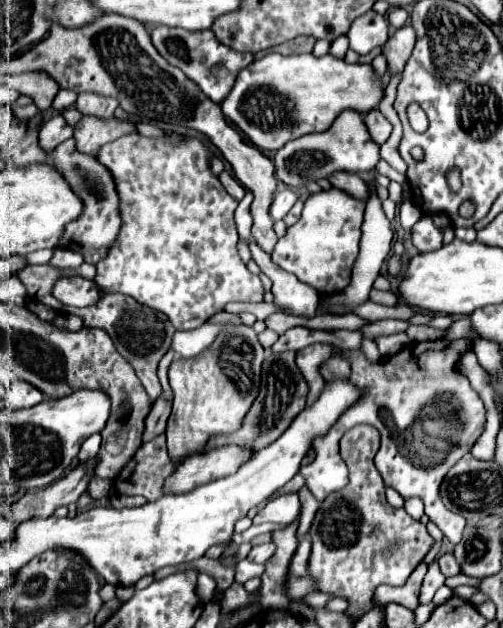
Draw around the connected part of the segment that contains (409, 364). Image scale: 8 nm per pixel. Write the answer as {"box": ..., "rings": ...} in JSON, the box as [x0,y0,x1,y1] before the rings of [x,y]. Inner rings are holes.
{"box":[297,338,487,544],"rings":[[[443,338],[443,340],[435,340],[435,342],[411,342],[401,352],[393,354],[391,358],[389,356],[381,358],[379,362],[369,362],[361,350],[341,350],[341,348],[335,348],[335,346],[329,346],[329,344],[313,344],[313,346],[307,346],[305,350],[299,350],[297,352],[297,368],[301,368],[301,372],[305,374],[305,382],[309,386],[307,406],[311,406],[313,400],[317,400],[321,396],[325,380],[323,380],[319,368],[333,354],[341,354],[345,360],[349,360],[349,364],[351,364],[351,382],[357,388],[361,388],[361,398],[353,406],[349,406],[349,410],[345,410],[345,414],[341,414],[341,418],[329,428],[329,432],[323,434],[321,438],[313,438],[315,460],[307,468],[299,470],[305,476],[307,488],[313,492],[313,496],[319,502],[323,502],[329,494],[333,494],[337,490],[343,490],[347,486],[347,466],[345,466],[345,462],[341,460],[341,454],[339,454],[339,440],[349,428],[353,428],[357,424],[369,424],[369,426],[375,426],[381,434],[381,448],[377,452],[375,466],[377,466],[379,474],[383,476],[385,486],[395,488],[405,500],[413,498],[413,496],[421,498],[423,504],[425,504],[425,514],[429,516],[429,520],[433,524],[437,524],[437,528],[443,532],[443,536],[451,544],[457,544],[461,540],[461,534],[463,534],[463,528],[465,528],[465,518],[449,512],[443,506],[441,496],[439,496],[439,486],[441,486],[445,474],[467,452],[471,452],[473,444],[483,434],[485,422],[487,422],[483,400],[471,388],[469,380],[459,372],[461,358],[471,350],[473,350],[473,340],[465,342],[463,338],[459,338],[459,340]],[[457,402],[461,402],[461,406],[465,406],[465,414],[459,414],[461,408],[459,408]]]}

